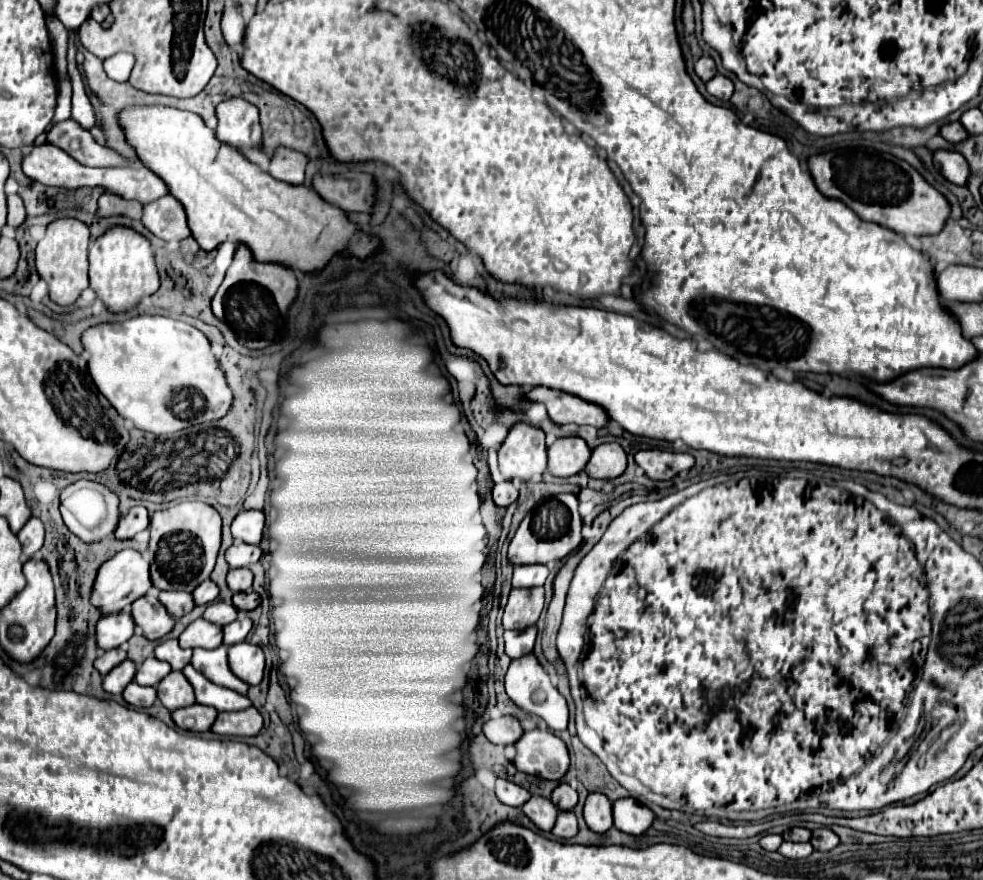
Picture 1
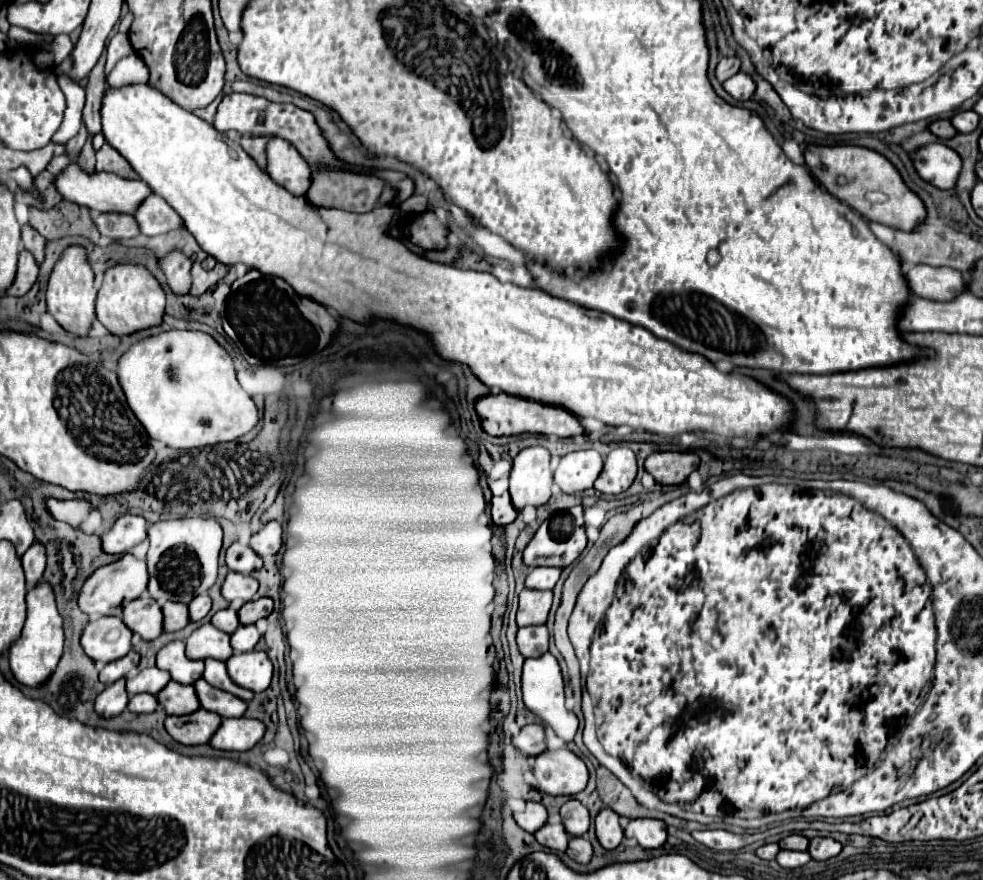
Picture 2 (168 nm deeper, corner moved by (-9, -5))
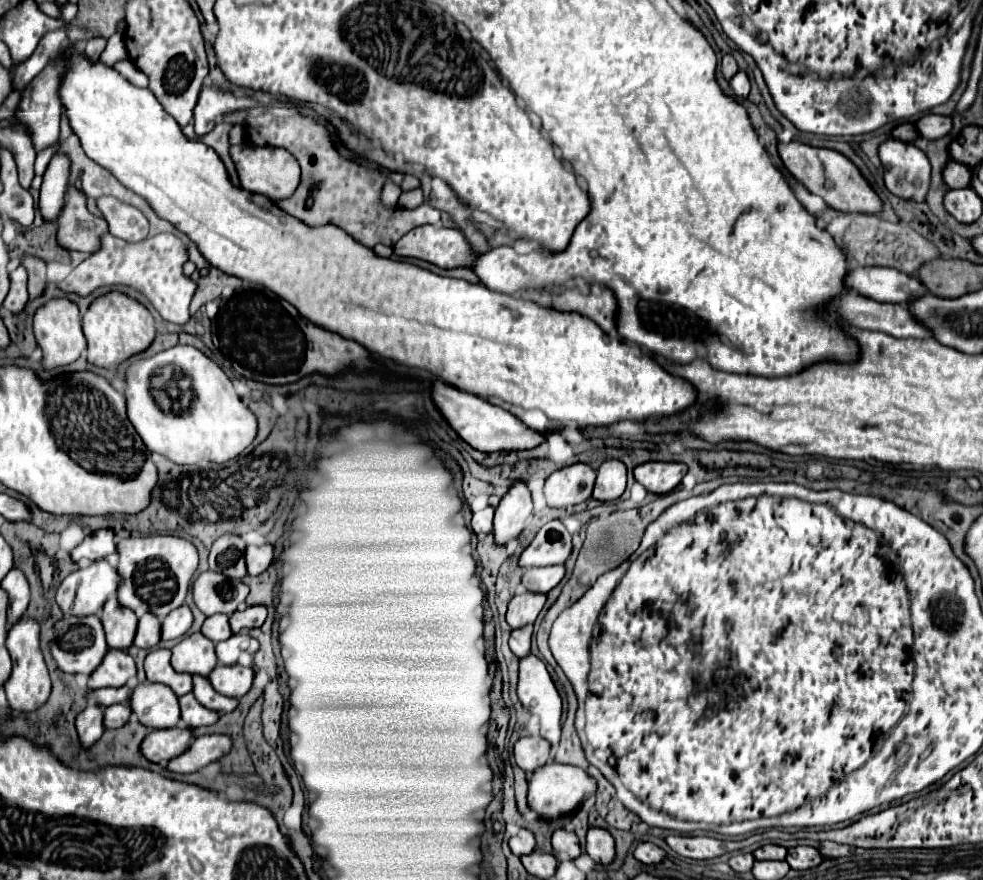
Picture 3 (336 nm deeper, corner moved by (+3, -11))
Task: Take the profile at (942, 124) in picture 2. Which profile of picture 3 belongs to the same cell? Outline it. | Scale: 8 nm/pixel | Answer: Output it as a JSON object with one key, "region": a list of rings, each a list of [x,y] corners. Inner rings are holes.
{"region":[[[901,123],[901,125],[897,125],[897,127],[891,131],[891,137],[899,139],[899,141],[913,141],[913,139],[917,139],[919,135],[917,135],[913,123]]]}

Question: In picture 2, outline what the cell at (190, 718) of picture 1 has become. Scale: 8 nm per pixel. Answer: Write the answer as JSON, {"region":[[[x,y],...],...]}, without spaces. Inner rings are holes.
{"region":[[[197,709],[189,715],[171,715],[165,719],[165,727],[169,735],[183,745],[201,745],[209,743],[215,731],[221,725],[221,717],[209,713],[207,709]]]}

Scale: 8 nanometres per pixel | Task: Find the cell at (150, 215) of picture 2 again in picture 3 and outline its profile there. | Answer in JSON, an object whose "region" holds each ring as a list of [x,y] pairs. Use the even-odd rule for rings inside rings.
{"region":[[[99,197],[97,207],[103,213],[105,221],[109,221],[111,235],[125,241],[133,241],[133,243],[147,237],[149,223],[139,209],[127,203],[121,203],[115,197]]]}

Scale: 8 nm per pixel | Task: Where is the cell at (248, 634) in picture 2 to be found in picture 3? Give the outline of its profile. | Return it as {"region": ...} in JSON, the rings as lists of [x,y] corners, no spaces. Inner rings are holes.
{"region":[[[247,631],[231,635],[227,641],[221,641],[215,645],[215,653],[217,653],[217,659],[221,665],[235,665],[243,651],[247,651],[247,653],[259,651],[259,641],[253,639]]]}

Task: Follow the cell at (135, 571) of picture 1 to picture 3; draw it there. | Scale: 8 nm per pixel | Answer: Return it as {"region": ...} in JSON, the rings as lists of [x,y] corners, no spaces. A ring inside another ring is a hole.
{"region":[[[105,559],[67,575],[57,589],[57,605],[67,615],[99,615],[103,603],[115,595],[119,573]]]}

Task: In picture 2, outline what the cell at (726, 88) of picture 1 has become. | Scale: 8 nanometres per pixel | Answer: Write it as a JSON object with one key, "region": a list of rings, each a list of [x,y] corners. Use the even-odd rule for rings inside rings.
{"region":[[[737,73],[723,83],[723,89],[737,101],[747,101],[755,93],[755,83],[749,75]]]}

